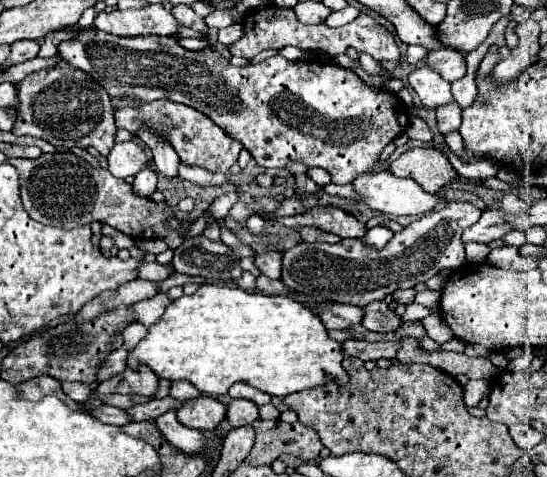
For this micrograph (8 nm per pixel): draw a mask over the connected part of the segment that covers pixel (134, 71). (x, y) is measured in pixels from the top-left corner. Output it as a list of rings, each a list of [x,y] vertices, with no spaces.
[[[83,29],[79,31],[79,39],[63,41],[59,45],[59,55],[69,65],[99,81],[111,97],[131,95],[141,101],[169,99],[195,107],[211,117],[227,135],[241,141],[261,167],[285,167],[289,161],[301,161],[307,167],[325,169],[337,185],[351,183],[357,175],[371,167],[379,159],[383,147],[409,127],[409,109],[395,93],[373,91],[353,71],[335,63],[315,59],[307,59],[307,63],[289,61],[277,55],[257,65],[233,67],[229,59],[211,47],[187,51],[173,37],[119,37],[99,29]]]

